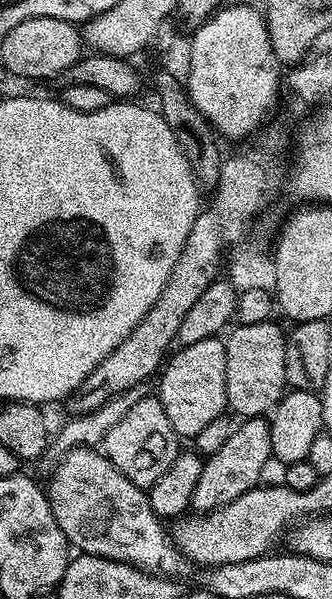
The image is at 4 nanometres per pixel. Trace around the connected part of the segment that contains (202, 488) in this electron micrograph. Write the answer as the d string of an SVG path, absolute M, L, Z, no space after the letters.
M246 417L241 420L242 423L233 428L228 437L228 441L224 441L221 449L216 449L216 453L205 456L202 468L200 469L200 481L196 481L196 490L192 493L191 508L195 512L205 513L215 511L224 505L228 505L232 501L236 501L236 497L240 497L244 493L248 493L252 488L259 486L263 482L262 474L266 471L266 462L272 459L272 437L270 436L270 424L262 417Z

